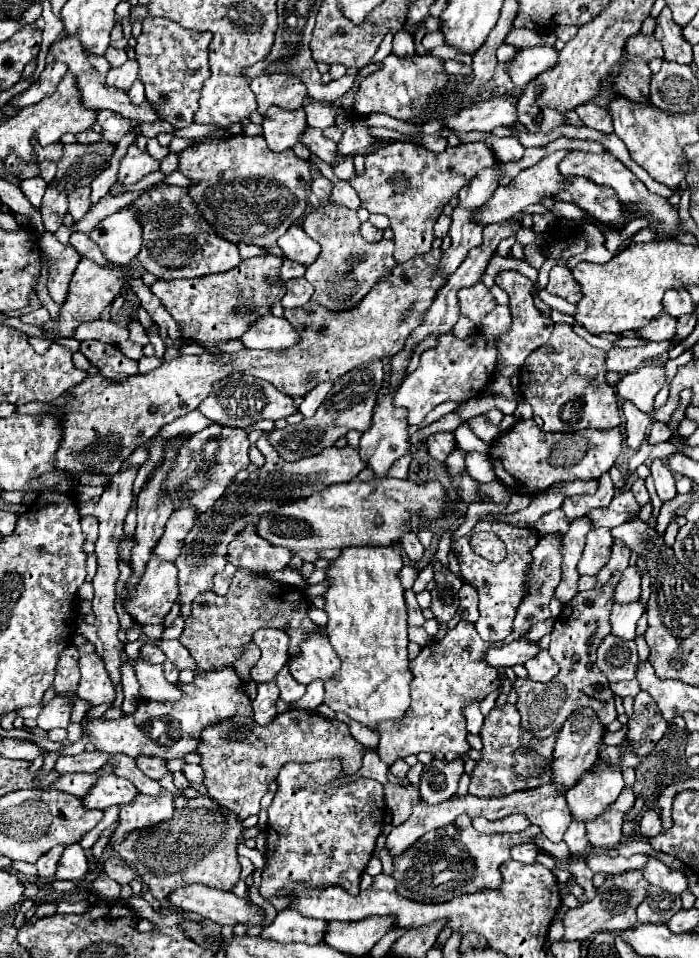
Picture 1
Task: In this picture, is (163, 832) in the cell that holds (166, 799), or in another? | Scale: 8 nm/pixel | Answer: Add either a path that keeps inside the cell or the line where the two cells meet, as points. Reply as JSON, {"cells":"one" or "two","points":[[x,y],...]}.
{"cells":"two","points":[[124,838],[133,830],[154,826],[159,822],[166,821],[166,819],[171,819],[176,810]]}

